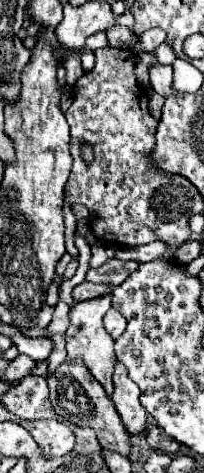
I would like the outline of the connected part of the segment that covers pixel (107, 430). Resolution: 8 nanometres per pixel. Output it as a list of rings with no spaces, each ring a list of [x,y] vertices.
[[[82,362],[60,364],[52,374],[46,376],[46,382],[48,382],[48,388],[50,388],[52,408],[56,410],[58,416],[72,422],[74,426],[92,428],[96,432],[102,448],[118,452],[122,456],[130,454],[130,450],[132,450],[130,434],[126,432],[126,428],[124,428],[112,400],[108,398],[108,394],[98,384],[98,380],[94,380],[94,376],[90,376],[90,372],[86,372],[86,366]]]

